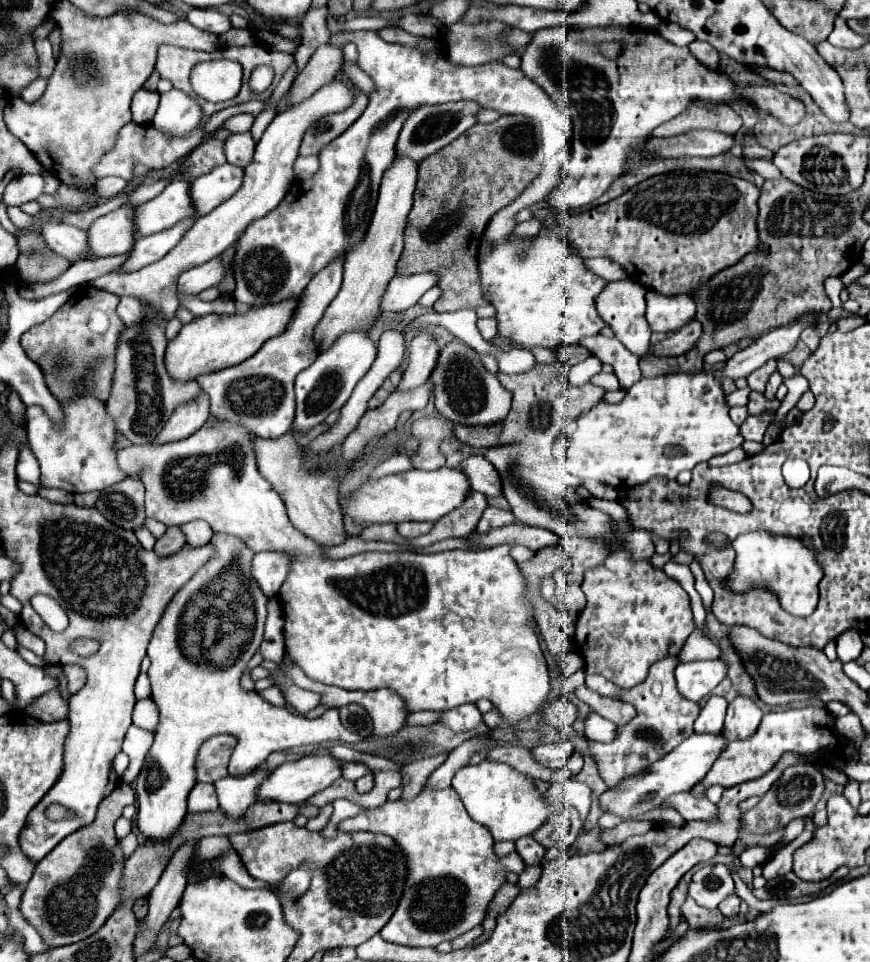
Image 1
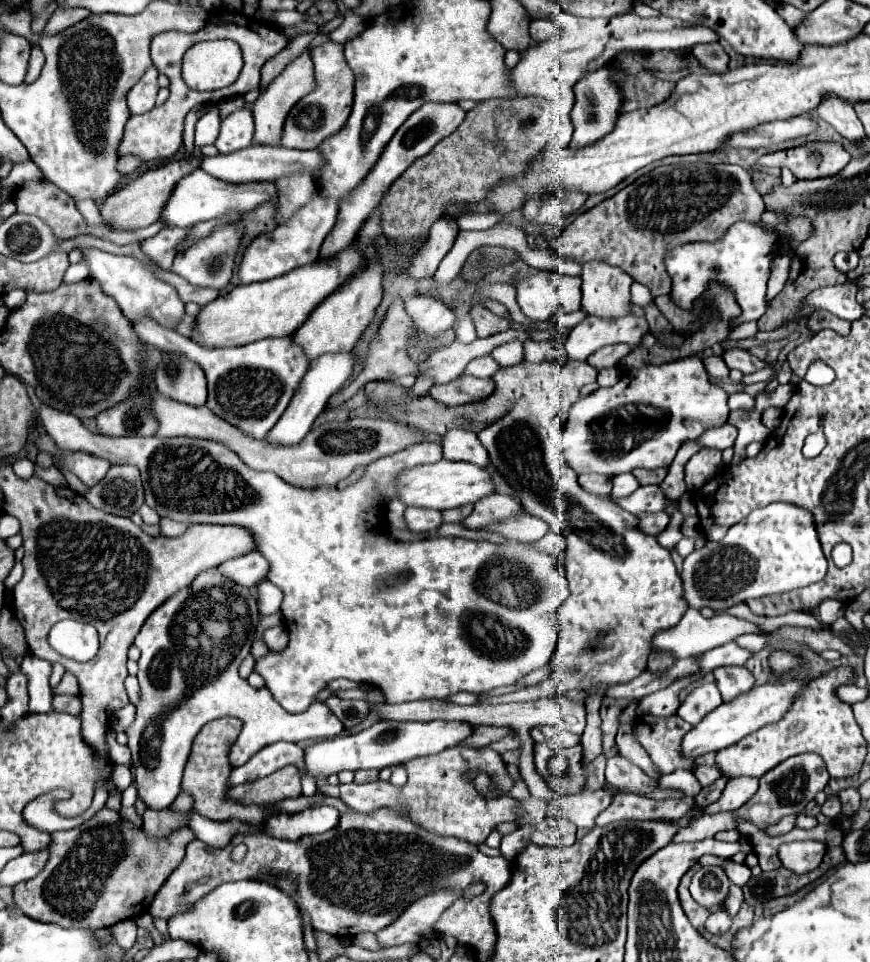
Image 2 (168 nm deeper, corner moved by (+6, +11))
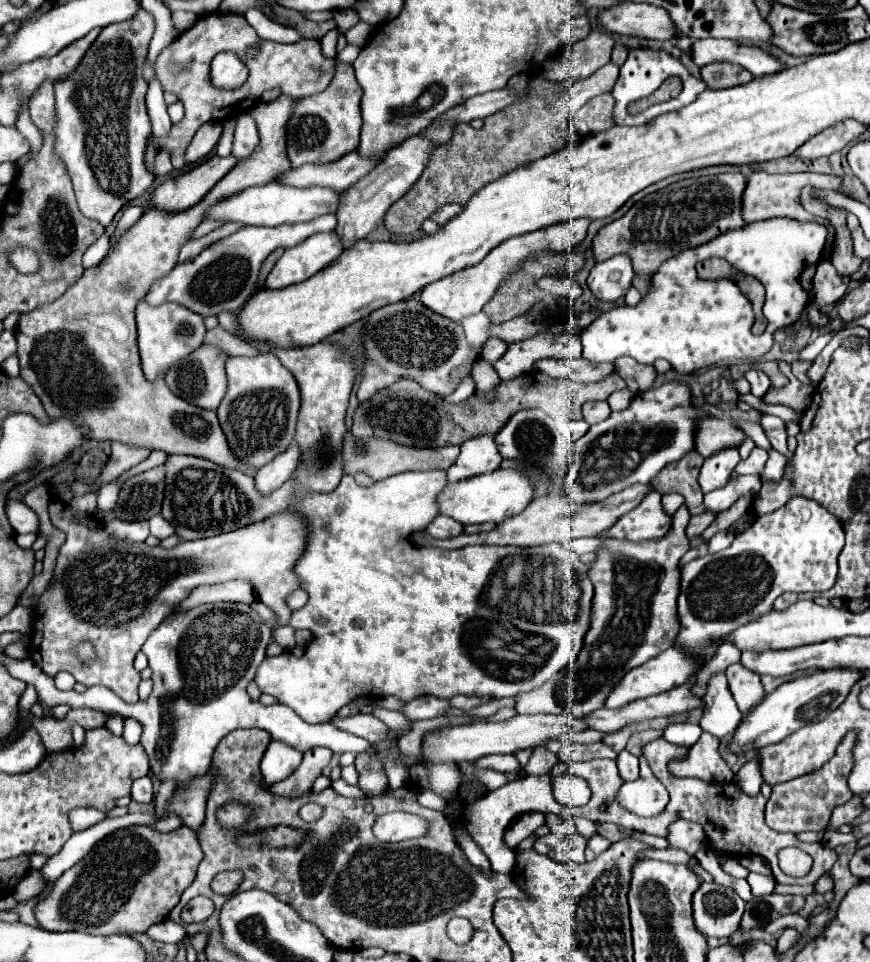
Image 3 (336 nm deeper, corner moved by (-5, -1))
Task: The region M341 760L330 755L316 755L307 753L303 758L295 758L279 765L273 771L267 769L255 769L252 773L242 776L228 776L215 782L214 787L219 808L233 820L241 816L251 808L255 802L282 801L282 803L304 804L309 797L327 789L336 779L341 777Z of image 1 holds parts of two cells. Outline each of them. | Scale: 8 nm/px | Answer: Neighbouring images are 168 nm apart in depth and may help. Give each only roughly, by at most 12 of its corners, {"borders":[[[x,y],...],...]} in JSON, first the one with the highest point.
{"borders":[[[307,753],[279,765],[258,802],[304,804],[341,777],[341,760]],[[272,771],[215,782],[219,808],[233,820],[258,802]]]}

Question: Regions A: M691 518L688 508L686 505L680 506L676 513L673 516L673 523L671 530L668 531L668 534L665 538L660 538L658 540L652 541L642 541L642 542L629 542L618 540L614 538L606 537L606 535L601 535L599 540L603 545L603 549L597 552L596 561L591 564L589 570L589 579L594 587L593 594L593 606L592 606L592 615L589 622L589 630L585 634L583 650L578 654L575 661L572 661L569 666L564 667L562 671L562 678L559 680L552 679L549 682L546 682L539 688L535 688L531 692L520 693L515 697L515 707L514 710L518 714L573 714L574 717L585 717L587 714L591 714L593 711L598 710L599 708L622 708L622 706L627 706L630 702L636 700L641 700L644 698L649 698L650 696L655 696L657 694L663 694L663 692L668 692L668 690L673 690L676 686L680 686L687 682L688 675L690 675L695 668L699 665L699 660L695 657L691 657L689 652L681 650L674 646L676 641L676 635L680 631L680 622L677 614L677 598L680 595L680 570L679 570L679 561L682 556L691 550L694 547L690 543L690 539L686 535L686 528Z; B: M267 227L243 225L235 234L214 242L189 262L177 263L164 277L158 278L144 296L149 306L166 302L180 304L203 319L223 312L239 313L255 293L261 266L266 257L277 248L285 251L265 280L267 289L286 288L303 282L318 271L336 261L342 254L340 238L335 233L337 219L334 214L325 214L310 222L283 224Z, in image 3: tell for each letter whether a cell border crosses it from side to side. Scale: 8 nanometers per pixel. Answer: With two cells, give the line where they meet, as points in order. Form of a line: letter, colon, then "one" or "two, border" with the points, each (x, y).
A: two, border (673, 646), (668, 647), (640, 665), (632, 667), (610, 690), (603, 702), (604, 706)
B: two, border (334, 231), (314, 233), (296, 245), (285, 249)

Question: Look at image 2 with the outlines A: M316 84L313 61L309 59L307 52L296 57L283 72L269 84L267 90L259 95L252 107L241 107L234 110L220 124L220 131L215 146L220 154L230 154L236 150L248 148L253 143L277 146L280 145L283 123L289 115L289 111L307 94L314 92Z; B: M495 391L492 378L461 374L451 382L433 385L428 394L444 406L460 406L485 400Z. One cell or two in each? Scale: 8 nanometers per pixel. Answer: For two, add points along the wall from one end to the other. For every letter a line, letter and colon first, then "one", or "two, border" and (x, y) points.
A: two, border (251, 108), (253, 125), (254, 142)
B: one

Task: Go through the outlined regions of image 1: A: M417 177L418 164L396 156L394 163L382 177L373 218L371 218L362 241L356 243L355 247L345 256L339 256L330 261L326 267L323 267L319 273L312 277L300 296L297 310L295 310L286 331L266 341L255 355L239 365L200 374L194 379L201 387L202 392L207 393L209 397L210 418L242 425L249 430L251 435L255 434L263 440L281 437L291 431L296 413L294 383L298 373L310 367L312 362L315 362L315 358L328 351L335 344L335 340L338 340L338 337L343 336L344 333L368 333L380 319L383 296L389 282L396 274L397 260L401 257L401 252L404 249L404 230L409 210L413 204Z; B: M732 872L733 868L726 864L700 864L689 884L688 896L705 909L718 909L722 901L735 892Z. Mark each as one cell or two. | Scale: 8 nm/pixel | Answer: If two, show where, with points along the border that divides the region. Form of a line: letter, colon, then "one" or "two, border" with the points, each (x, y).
A: two, border (344, 256), (339, 290), (328, 303), (324, 313), (313, 329), (314, 345), (320, 353)
B: one

